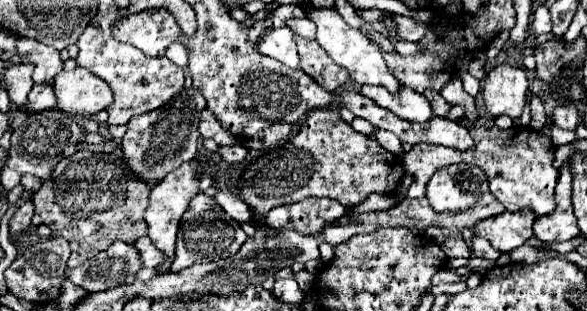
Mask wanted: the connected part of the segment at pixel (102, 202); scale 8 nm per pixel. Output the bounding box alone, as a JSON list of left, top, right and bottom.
[33,151,155,267]

